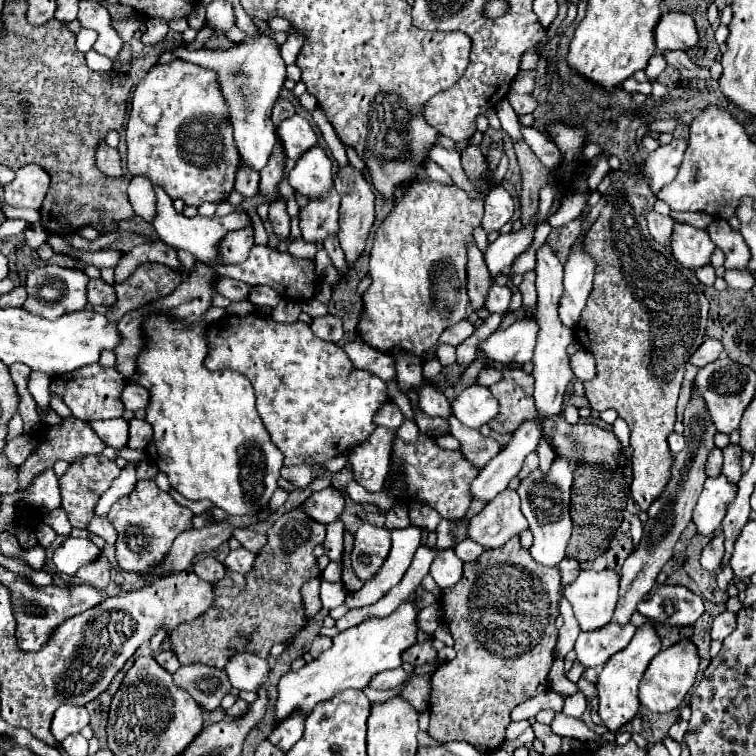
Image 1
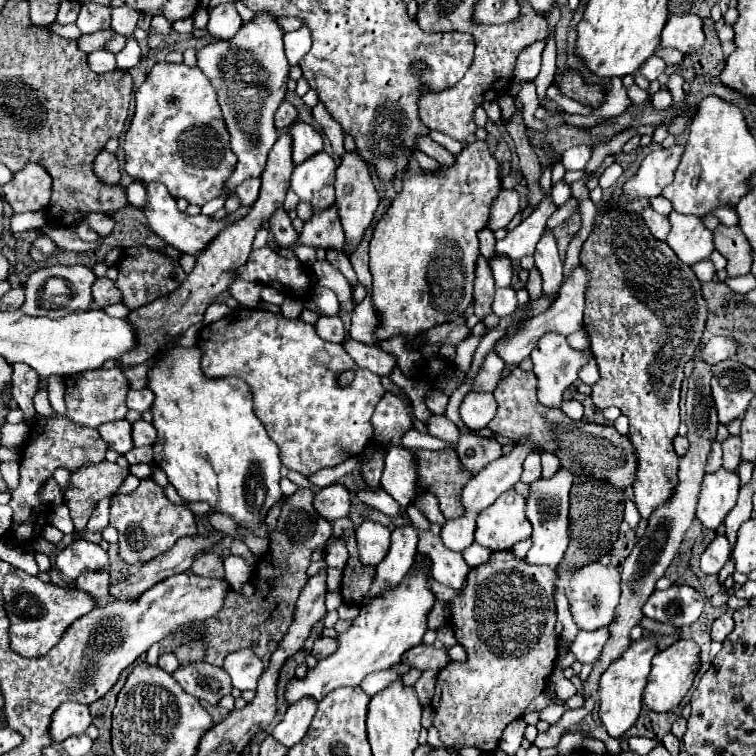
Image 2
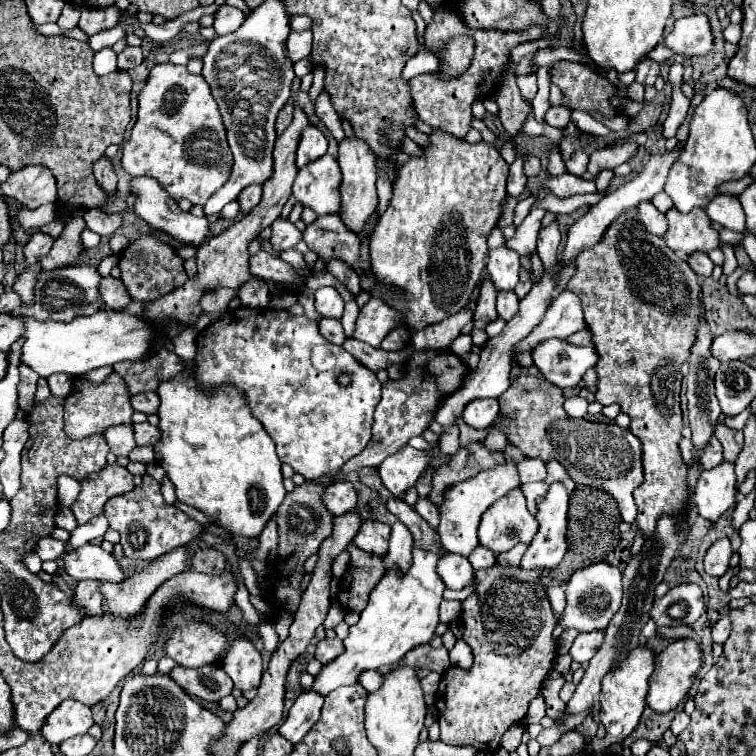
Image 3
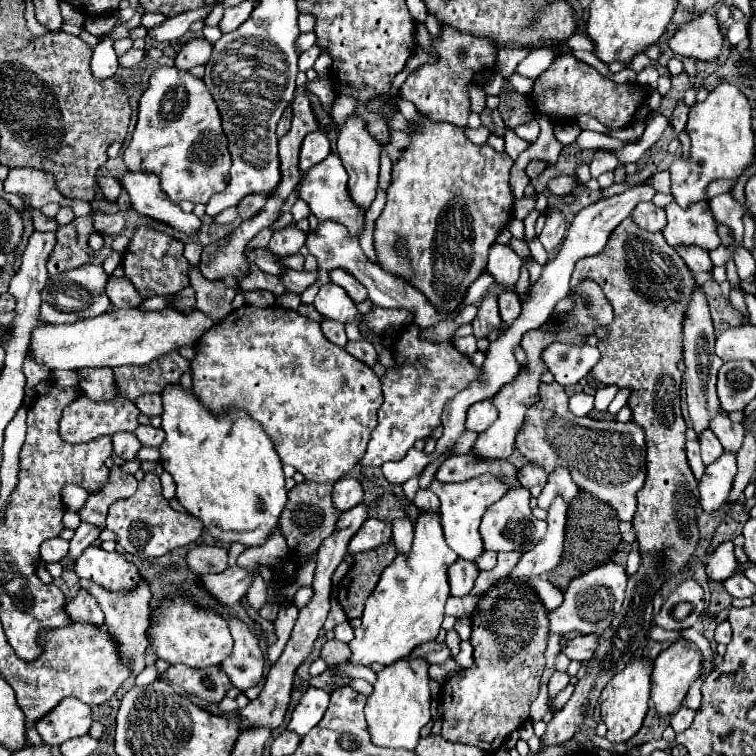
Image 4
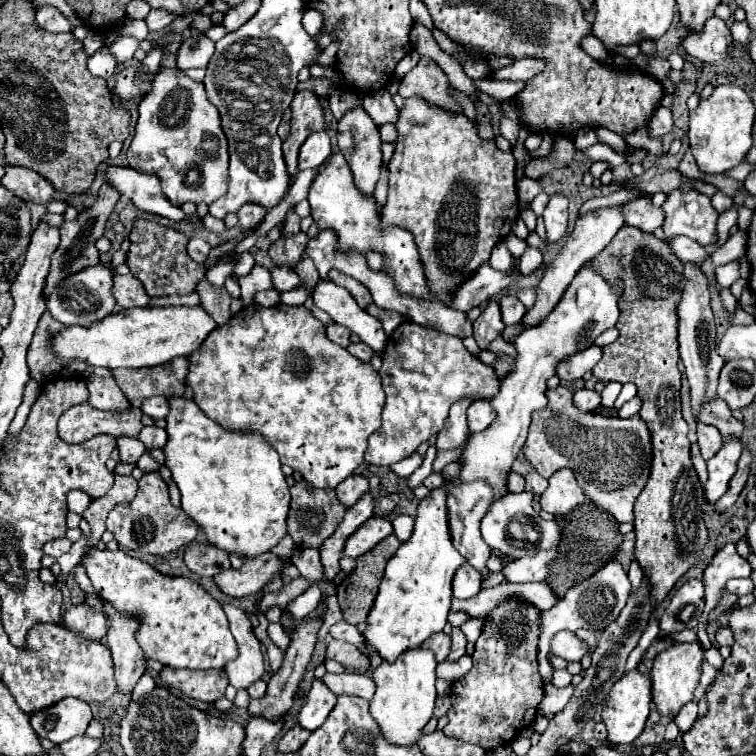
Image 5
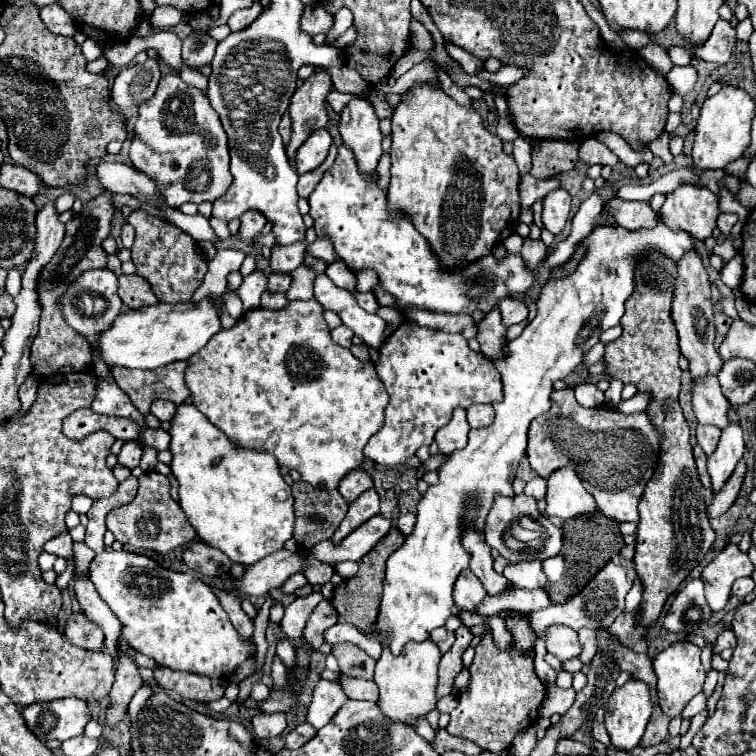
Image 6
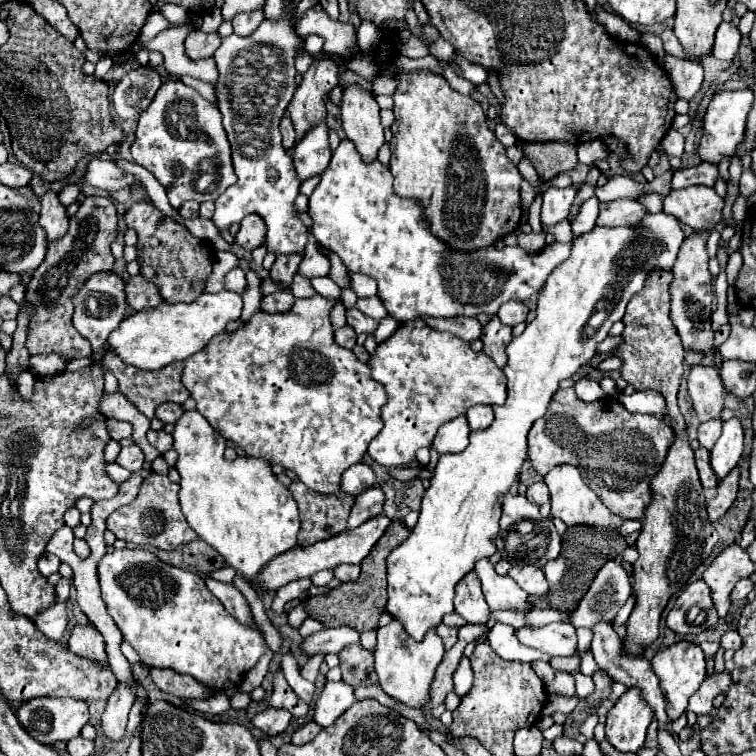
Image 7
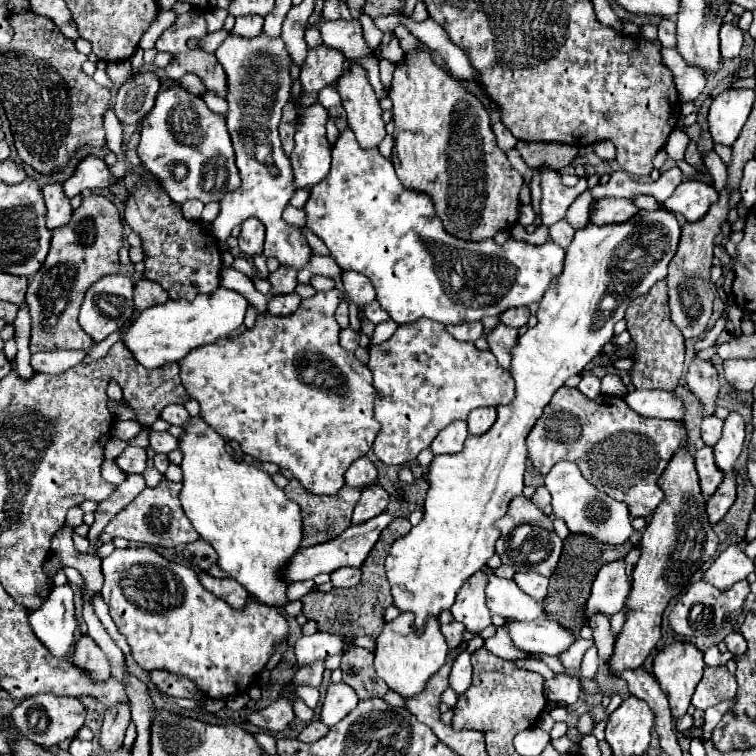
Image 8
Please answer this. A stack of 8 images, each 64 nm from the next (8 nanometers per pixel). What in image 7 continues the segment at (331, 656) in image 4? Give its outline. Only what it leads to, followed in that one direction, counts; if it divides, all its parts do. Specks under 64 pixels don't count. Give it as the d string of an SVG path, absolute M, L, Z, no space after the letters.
M360 644L344 648L338 654L342 680L350 686L380 686L378 676L374 672L374 656L372 652L364 650Z

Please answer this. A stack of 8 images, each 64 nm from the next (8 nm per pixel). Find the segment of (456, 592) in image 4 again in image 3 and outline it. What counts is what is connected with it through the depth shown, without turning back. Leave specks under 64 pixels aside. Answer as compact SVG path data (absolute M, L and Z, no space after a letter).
M456 554L444 556L444 560L438 564L438 572L450 590L464 590L474 580L474 568L468 558Z

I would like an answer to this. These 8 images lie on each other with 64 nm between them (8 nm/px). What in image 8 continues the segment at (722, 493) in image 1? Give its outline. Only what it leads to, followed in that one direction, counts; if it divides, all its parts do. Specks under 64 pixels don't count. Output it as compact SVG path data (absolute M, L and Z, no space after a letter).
M730 412L724 420L722 438L714 444L714 458L722 472L732 470L744 446L744 418L738 412Z

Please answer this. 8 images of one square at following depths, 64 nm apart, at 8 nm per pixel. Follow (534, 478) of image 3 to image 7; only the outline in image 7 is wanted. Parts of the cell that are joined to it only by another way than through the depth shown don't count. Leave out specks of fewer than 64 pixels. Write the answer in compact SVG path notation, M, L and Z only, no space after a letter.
M536 482L536 484L532 484L532 486L528 488L528 492L526 492L526 498L530 498L530 500L532 500L534 504L538 504L538 506L546 504L546 502L550 500L546 484L544 484L544 482Z

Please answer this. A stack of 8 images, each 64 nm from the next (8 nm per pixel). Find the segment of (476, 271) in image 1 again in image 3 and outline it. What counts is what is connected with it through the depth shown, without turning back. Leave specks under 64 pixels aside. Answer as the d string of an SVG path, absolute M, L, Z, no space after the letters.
M486 276L480 284L480 296L478 296L478 306L474 310L474 328L484 330L490 322L498 318L496 314L496 288L492 280Z

